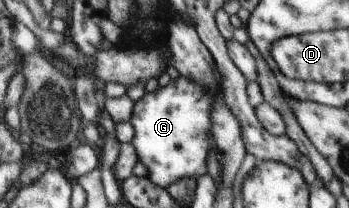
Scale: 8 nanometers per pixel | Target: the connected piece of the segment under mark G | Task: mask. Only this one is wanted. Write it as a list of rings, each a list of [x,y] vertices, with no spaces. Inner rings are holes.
[[[180,74],[169,85],[157,87],[153,93],[145,93],[135,103],[130,117],[134,133],[136,133],[132,145],[136,147],[140,163],[146,167],[148,179],[152,183],[160,185],[162,189],[167,189],[172,183],[176,183],[182,178],[191,177],[198,180],[202,175],[208,173],[210,150],[215,152],[219,160],[224,159],[224,155],[216,143],[214,121],[212,121],[212,109],[216,105],[216,97],[220,97],[222,91],[223,83],[218,83],[214,87],[206,87],[206,85],[200,85],[196,79],[188,79]]]

